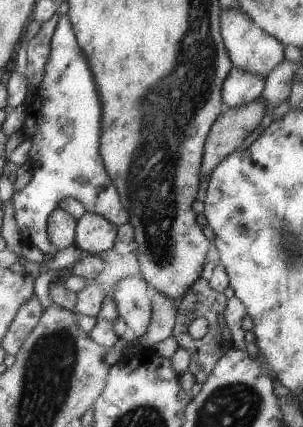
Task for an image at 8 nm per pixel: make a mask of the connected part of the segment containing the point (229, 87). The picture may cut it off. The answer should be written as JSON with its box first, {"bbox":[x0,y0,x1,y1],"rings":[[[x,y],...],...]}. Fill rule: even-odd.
{"bbox":[220,66,265,109],"rings":[[[232,66],[220,90],[224,109],[239,108],[256,100],[261,96],[265,79],[259,74],[247,74]]]}

